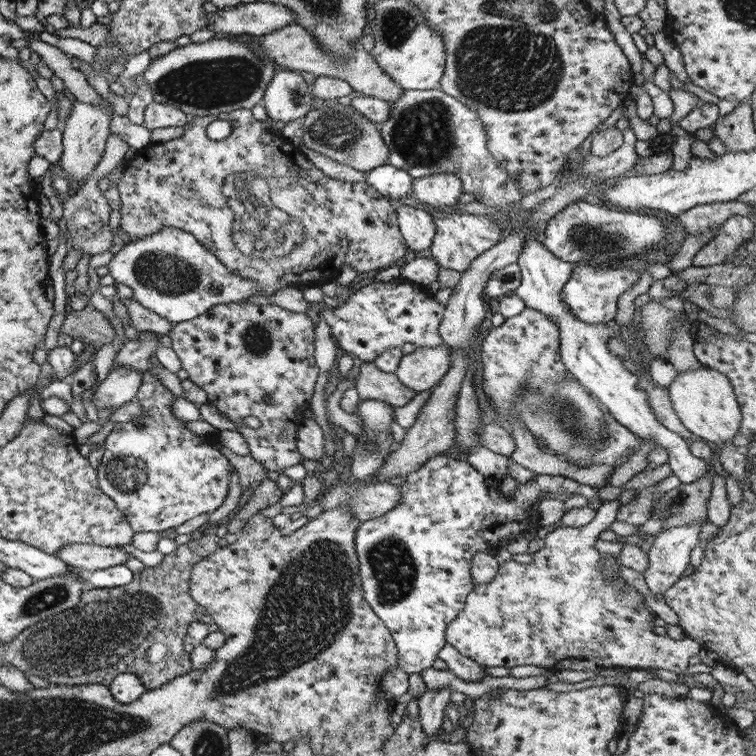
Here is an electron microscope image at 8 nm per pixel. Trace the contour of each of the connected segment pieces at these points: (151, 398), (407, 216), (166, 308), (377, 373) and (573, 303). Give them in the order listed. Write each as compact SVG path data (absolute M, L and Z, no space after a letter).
M144 372L142 383L138 387L138 404L142 406L142 415L136 417L136 428L146 432L154 432L154 446L144 446L142 442L136 446L136 430L114 429L105 439L105 451L97 470L99 488L114 500L116 507L127 517L130 527L135 532L162 533L174 529L196 516L210 515L216 511L230 493L231 462L218 447L219 437L215 432L212 435L200 435L192 432L184 424L186 419L178 419L172 411L175 394L162 384L162 381L150 372Z
M402 205L396 210L399 229L403 234L407 248L412 252L424 252L431 248L436 224L434 217L424 209Z
M162 227L152 235L125 245L107 264L118 284L126 284L144 308L172 323L192 320L219 304L242 303L259 295L259 285L234 274L194 235Z
M359 362L355 387L361 400L369 403L404 406L415 396L404 386L395 373L381 371L373 362Z
M578 262L572 266L572 276L562 286L560 296L568 304L572 315L586 323L607 323L618 318L616 301L624 291L639 280L640 272L628 268L598 268Z

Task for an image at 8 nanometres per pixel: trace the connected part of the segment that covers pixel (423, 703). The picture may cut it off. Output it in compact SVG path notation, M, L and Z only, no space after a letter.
M450 687L429 690L418 700L419 720L422 723L424 733L428 737L437 736L438 733L442 732L441 725L444 718L444 710L448 707L452 691Z

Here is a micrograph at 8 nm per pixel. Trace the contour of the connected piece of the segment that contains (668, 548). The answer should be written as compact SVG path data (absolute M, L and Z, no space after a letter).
M704 523L666 528L650 543L648 567L643 573L652 593L666 592L682 577L690 564L690 553L699 545L700 529Z

